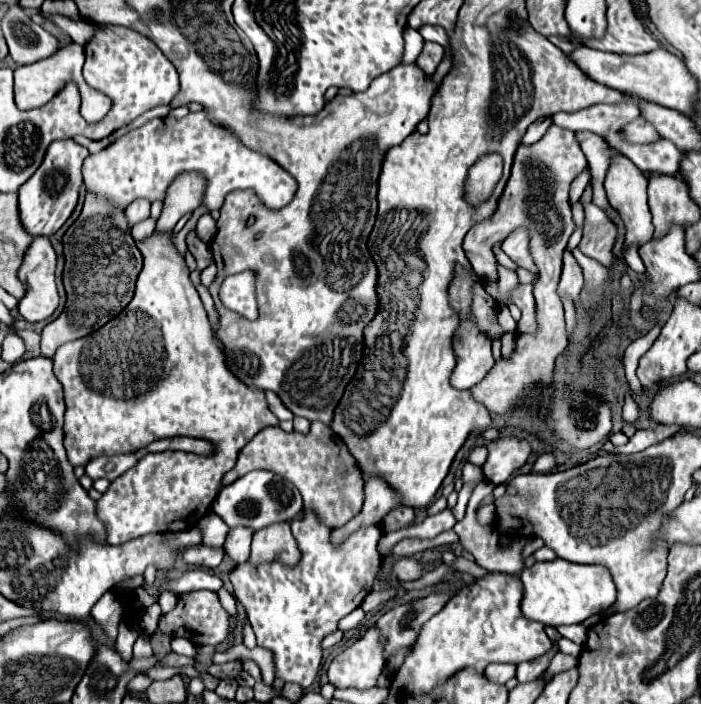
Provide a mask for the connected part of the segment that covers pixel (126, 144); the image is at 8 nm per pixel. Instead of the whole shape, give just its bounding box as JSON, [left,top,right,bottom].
[82,110,297,211]

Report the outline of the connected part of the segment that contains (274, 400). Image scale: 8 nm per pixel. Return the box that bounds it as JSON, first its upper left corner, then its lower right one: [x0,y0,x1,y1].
[265,392,293,422]

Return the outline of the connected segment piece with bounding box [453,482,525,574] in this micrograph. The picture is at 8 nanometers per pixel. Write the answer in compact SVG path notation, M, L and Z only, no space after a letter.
M481 482L475 486L473 494L469 500L469 512L461 522L453 526L453 530L461 536L467 538L467 544L471 546L471 554L475 556L475 562L485 568L487 572L499 572L499 574L517 574L523 568L521 560L521 550L525 546L525 538L515 538L511 540L509 548L501 548L497 542L497 532L493 526L479 526L475 520L475 512L479 508L479 502L493 492L491 482Z

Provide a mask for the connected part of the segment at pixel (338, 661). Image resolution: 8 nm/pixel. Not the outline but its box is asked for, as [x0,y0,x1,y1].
[327,626,383,688]

